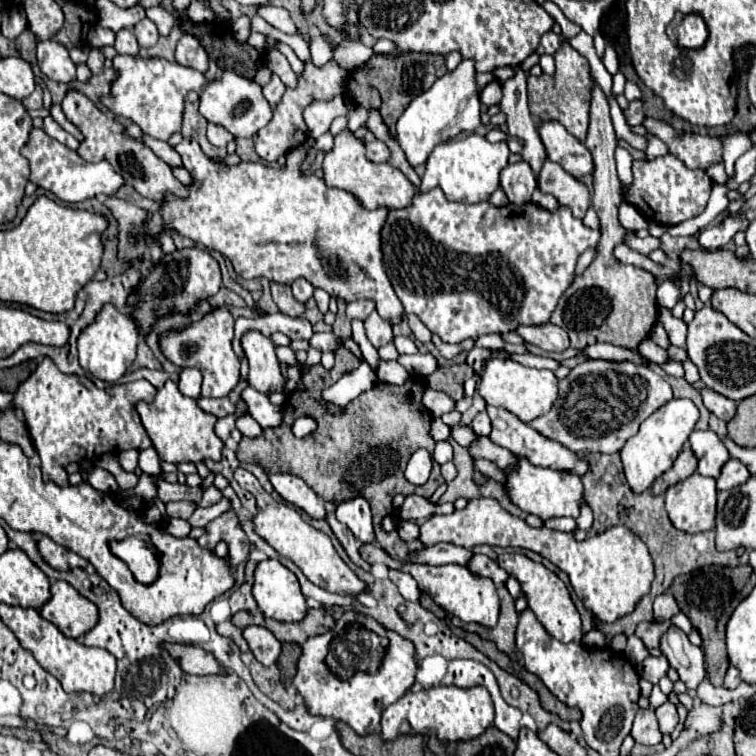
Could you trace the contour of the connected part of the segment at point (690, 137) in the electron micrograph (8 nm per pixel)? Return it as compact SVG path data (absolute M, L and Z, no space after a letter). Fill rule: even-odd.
M646 117L642 125L650 135L662 139L668 151L676 155L688 169L708 169L710 165L722 161L722 145L716 137L684 133L666 121L650 117Z

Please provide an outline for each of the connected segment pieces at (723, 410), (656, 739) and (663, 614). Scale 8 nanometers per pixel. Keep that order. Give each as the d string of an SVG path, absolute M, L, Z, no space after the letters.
M710 389L700 391L704 397L704 405L708 407L710 413L714 413L722 421L730 421L736 415L736 401L728 401L728 397L720 397L720 393L712 393Z
M640 709L634 727L632 727L632 737L636 743L642 745L658 745L660 743L660 729L656 725L656 715L652 709Z
M666 591L666 593L662 593L662 595L656 597L656 601L654 601L654 617L656 617L658 621L670 619L670 617L674 617L678 611L680 611L680 609L678 609L678 605L676 605L676 601L674 601L674 597L672 597L670 591Z

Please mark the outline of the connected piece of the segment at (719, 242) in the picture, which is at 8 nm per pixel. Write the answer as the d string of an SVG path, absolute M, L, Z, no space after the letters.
M744 215L728 217L728 219L722 221L720 225L702 229L700 235L698 235L698 241L700 241L700 245L702 245L704 249L716 251L716 249L720 249L722 245L726 245L728 241L732 241L732 237L734 237L738 231L746 231L748 225L750 225L750 221L748 221Z

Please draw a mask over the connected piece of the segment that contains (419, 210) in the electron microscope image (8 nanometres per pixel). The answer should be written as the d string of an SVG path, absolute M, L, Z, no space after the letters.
M436 187L436 189L430 189L428 193L418 193L414 197L414 203L408 207L408 209L390 209L388 213L388 219L384 223L384 229L382 229L382 253L384 253L384 267L386 267L386 273L392 281L392 287L398 295L398 299L402 301L404 305L404 311L406 313L414 313L420 317L420 321L432 331L436 333L442 341L446 343L460 343L464 339L478 339L480 335L488 335L488 333L496 333L496 335L502 335L502 333L510 333L510 331L516 331L520 325L546 325L550 321L550 315L554 313L556 309L556 303L558 299L562 297L562 293L572 285L574 277L576 277L576 261L578 257L588 249L588 247L596 247L600 241L600 231L594 231L590 227L586 227L582 223L582 219L576 219L572 215L572 211L568 207L558 207L556 211L548 211L548 209L542 209L540 205L536 203L524 203L524 205L514 205L514 203L508 203L508 205L502 205L502 207L496 207L492 205L490 201L480 201L480 203L454 203L454 201L448 201L444 197L444 193Z

